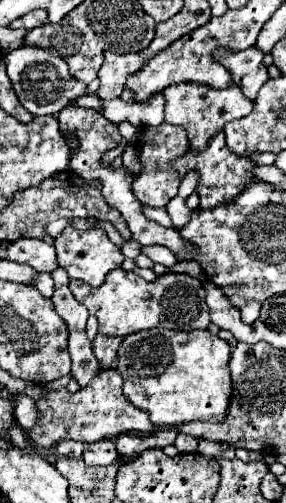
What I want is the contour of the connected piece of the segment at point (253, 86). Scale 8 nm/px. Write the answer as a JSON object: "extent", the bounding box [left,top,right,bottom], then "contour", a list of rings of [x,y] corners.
{"extent":[215,46,269,100],"contour":[[[255,46],[241,50],[241,52],[231,52],[225,48],[219,48],[215,52],[217,62],[227,68],[233,82],[241,84],[243,94],[251,100],[257,98],[257,92],[269,80],[267,68],[263,66],[263,56],[265,54],[259,52],[259,48]]]}

